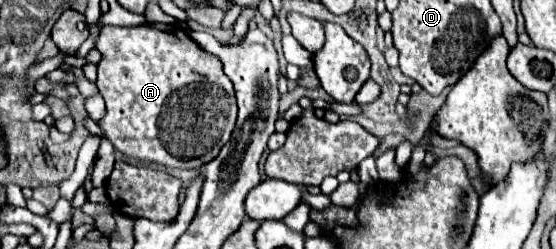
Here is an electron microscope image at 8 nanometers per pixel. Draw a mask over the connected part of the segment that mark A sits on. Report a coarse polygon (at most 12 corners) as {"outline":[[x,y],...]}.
{"outline":[[178,24],[104,26],[116,152],[194,170],[236,96]]}

